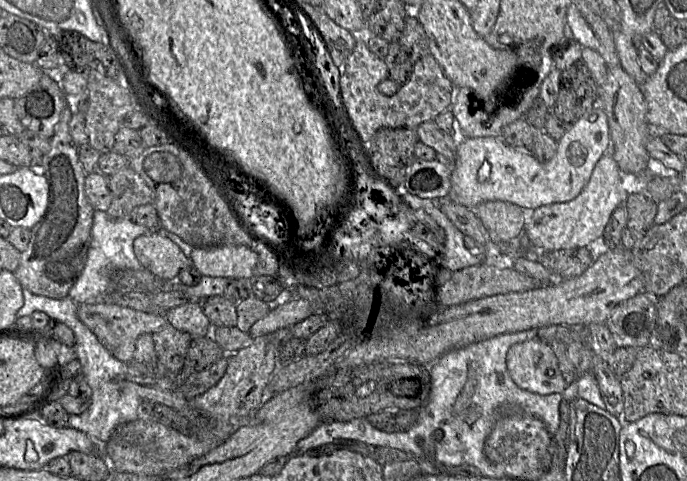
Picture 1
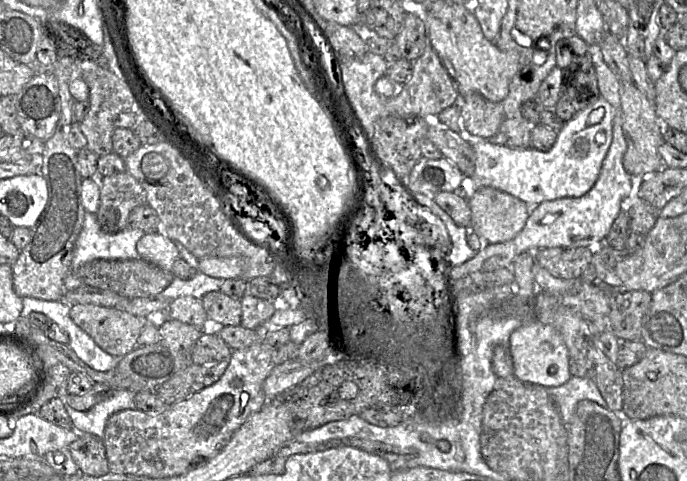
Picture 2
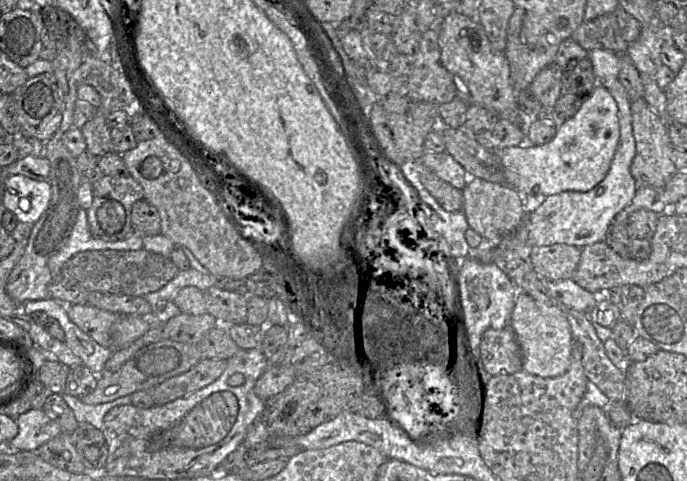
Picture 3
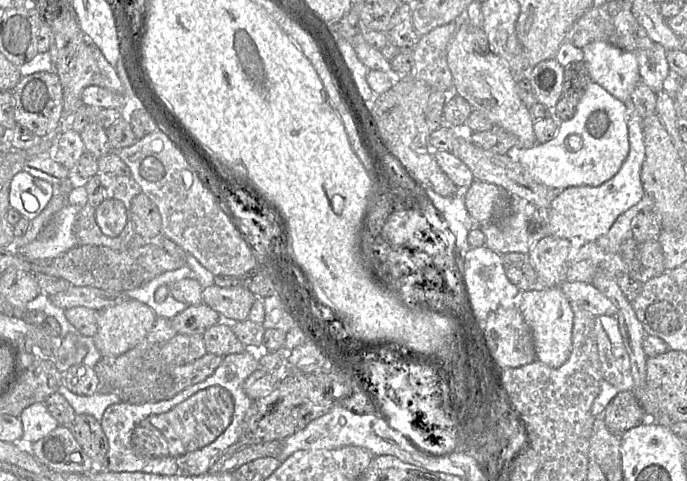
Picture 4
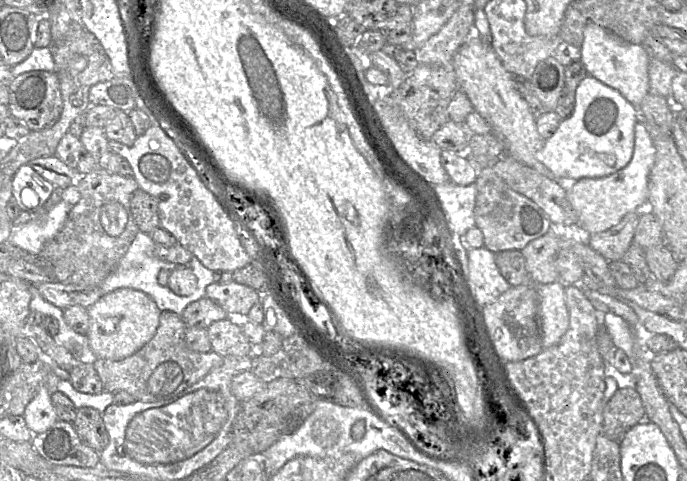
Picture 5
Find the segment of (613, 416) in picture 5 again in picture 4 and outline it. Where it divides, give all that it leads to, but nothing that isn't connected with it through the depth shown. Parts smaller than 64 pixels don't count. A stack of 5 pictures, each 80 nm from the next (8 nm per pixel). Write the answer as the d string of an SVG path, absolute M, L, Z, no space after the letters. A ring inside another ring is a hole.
M632 390L620 391L607 405L603 420L608 430L618 437L648 418Z

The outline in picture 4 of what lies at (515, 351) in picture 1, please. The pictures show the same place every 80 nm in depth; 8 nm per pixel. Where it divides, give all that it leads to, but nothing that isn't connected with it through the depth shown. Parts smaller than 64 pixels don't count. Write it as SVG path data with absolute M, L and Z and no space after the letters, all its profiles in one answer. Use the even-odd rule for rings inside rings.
M560 286L540 291L520 291L518 308L531 330L536 359L552 368L562 366L571 353L574 316L572 305Z

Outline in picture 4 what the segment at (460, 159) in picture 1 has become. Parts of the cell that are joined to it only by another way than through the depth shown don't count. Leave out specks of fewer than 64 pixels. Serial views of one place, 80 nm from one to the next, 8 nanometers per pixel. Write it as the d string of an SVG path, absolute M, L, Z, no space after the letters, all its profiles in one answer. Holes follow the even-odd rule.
M591 81L585 88L574 116L559 121L558 131L553 139L545 143L536 143L532 147L517 147L512 153L507 154L513 154L535 180L547 187L563 190L573 186L599 186L617 174L628 156L628 120L625 104Z

